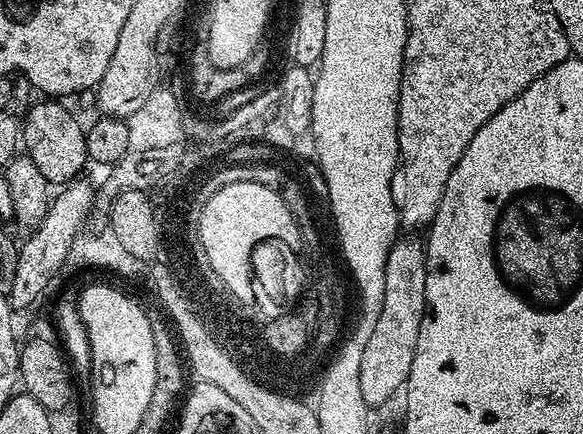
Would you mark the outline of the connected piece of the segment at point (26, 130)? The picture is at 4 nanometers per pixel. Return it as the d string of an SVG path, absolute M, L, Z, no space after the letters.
M39 100L28 109L25 117L22 119L23 141L25 154L37 164L38 171L45 176L45 180L52 187L62 188L69 182L76 181L80 177L79 174L83 170L83 165L88 165L89 159L87 156L87 135L85 133L84 123L79 123L65 107L62 106L62 101L59 100Z

